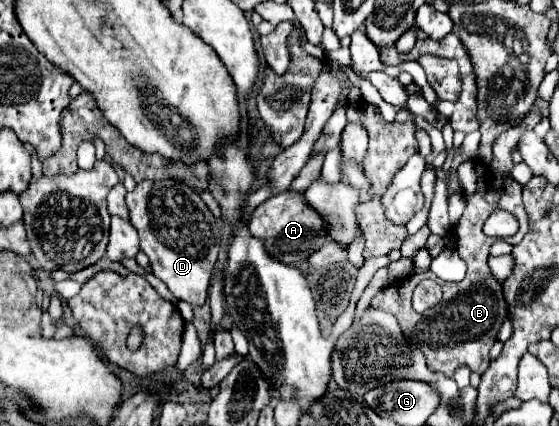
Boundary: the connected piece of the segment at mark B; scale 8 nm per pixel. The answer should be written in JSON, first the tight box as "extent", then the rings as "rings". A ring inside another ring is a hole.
{"extent":[372,161,528,377],"rings":[[[464,161],[458,167],[458,177],[462,181],[464,197],[466,197],[468,207],[466,207],[460,223],[454,227],[454,233],[456,233],[456,251],[458,251],[458,255],[462,255],[464,261],[468,261],[466,279],[460,281],[460,283],[446,283],[430,271],[416,273],[416,275],[412,275],[412,277],[408,277],[400,283],[394,283],[388,289],[380,291],[372,301],[374,307],[392,313],[400,321],[400,327],[404,327],[404,333],[408,337],[414,337],[414,343],[422,341],[422,351],[426,353],[428,367],[432,367],[434,371],[440,371],[448,377],[452,377],[454,371],[462,365],[470,367],[470,371],[476,371],[480,375],[488,369],[490,347],[492,347],[492,343],[494,343],[494,339],[500,331],[500,325],[502,325],[504,317],[508,315],[506,301],[504,301],[504,295],[502,295],[502,285],[492,277],[490,267],[488,267],[490,245],[496,241],[496,237],[484,235],[482,227],[484,227],[486,219],[492,215],[494,209],[504,209],[504,211],[516,215],[516,219],[520,223],[520,229],[518,229],[516,235],[505,238],[505,241],[513,246],[520,243],[522,237],[528,231],[528,217],[526,217],[526,211],[524,211],[524,205],[522,205],[522,185],[512,181],[510,187],[506,187],[504,195],[500,197],[498,205],[488,205],[484,201],[484,193],[488,191],[486,175],[490,175],[488,167],[484,167],[478,161]],[[422,279],[436,281],[444,289],[444,295],[446,295],[446,299],[438,307],[434,307],[432,311],[426,311],[424,315],[416,313],[412,309],[412,301],[410,301],[414,287]]]}

